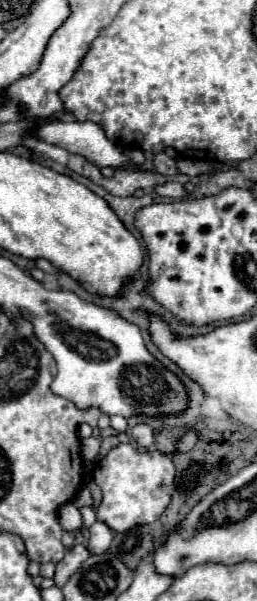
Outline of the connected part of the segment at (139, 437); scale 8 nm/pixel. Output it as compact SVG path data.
M135 425L133 429L131 429L131 439L135 441L135 445L139 447L139 449L151 449L153 447L153 443L155 443L155 435L153 435L153 431L151 431L151 427L149 425Z

